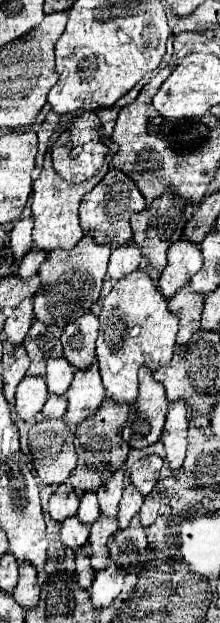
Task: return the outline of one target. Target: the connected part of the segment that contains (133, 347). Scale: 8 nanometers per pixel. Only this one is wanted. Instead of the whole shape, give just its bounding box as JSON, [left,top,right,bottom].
[97,269,179,405]

